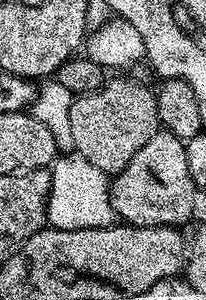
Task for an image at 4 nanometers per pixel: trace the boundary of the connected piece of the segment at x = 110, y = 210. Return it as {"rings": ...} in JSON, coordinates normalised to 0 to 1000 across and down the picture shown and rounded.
{"rings":[[[330,510],[330,523],[286,517],[257,540],[248,633],[228,667],[228,750],[257,763],[466,763],[563,747],[568,713],[539,673],[539,603],[524,580],[500,577],[490,557],[451,557],[451,543],[432,543],[432,530],[413,530],[383,510]]]}

